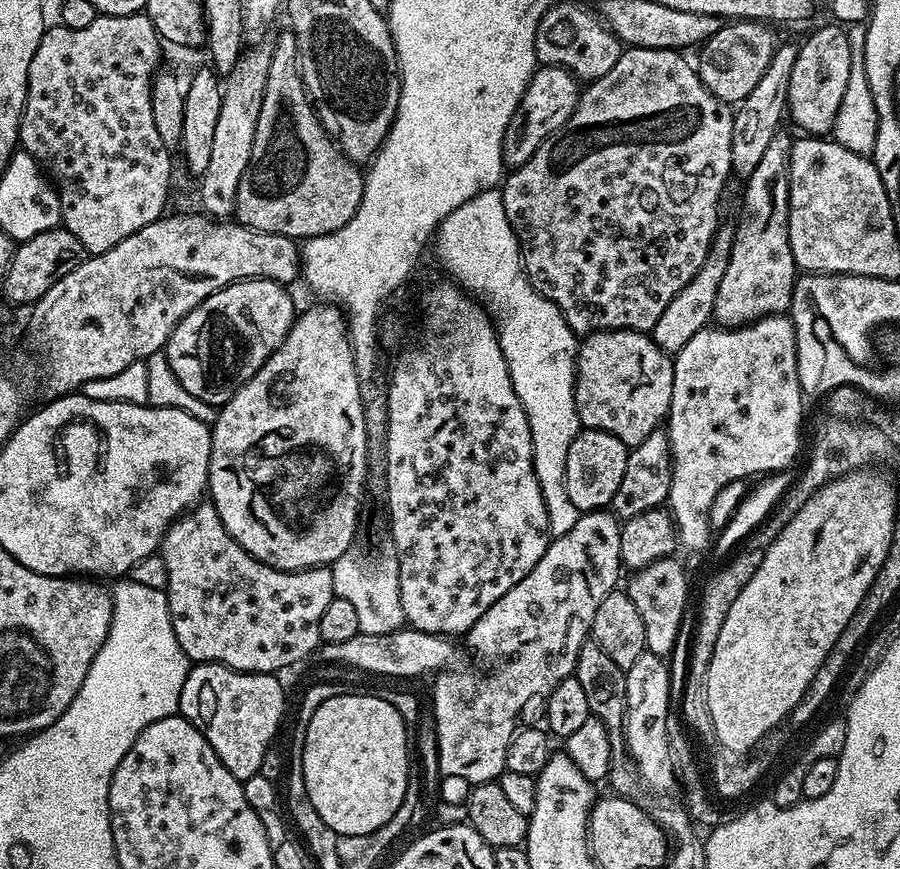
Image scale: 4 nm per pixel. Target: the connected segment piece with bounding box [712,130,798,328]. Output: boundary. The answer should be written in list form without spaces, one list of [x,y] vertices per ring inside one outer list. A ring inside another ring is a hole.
[[[779,130],[770,139],[766,154],[759,159],[758,166],[746,176],[748,185],[744,188],[744,221],[740,229],[735,229],[732,241],[732,253],[726,266],[726,274],[722,274],[722,282],[718,286],[718,298],[714,298],[712,320],[725,328],[739,328],[742,324],[753,324],[755,320],[763,320],[766,316],[778,316],[787,313],[792,307],[792,289],[798,279],[798,267],[791,254],[790,230],[788,229],[788,207],[790,206],[790,190],[788,189],[789,164],[793,137],[788,137],[784,130]]]

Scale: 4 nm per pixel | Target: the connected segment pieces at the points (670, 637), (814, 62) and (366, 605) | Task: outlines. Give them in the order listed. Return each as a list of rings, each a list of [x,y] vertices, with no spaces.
[[[676,558],[659,560],[650,566],[639,569],[636,576],[626,585],[628,597],[638,606],[646,630],[645,649],[655,656],[665,658],[676,648],[680,636],[680,623],[684,620],[684,607],[688,604],[688,576]]]
[[[829,22],[821,28],[813,27],[800,44],[797,61],[790,73],[787,115],[801,128],[800,132],[824,138],[836,127],[836,115],[846,94],[846,82],[850,82],[850,42],[847,31],[839,23]]]
[[[385,527],[370,535],[357,533],[346,553],[330,567],[335,596],[353,604],[361,632],[384,634],[403,627],[405,619],[401,604],[400,563]]]

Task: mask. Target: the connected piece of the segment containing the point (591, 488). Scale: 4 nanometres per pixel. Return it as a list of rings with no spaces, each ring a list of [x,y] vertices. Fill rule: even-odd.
[[[584,428],[570,442],[570,450],[566,454],[566,494],[570,494],[570,502],[574,502],[577,513],[595,512],[609,507],[618,490],[622,486],[622,474],[626,474],[629,447],[618,437],[597,428]]]

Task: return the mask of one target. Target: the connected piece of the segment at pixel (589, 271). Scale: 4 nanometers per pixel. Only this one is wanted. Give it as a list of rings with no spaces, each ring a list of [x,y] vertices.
[[[629,47],[627,50],[621,51],[618,62],[614,62],[614,67],[606,70],[606,74],[602,74],[602,78],[591,81],[581,91],[580,101],[574,110],[574,114],[570,114],[570,118],[566,118],[566,122],[558,130],[554,130],[547,136],[538,146],[538,150],[534,150],[534,154],[525,164],[519,165],[515,170],[507,173],[506,179],[502,184],[502,191],[505,204],[506,218],[509,219],[510,226],[518,238],[520,243],[520,258],[524,262],[524,272],[528,275],[528,281],[532,283],[533,288],[540,292],[550,302],[554,302],[560,308],[560,312],[566,318],[566,322],[571,326],[572,331],[577,334],[587,334],[590,332],[602,332],[614,328],[628,328],[631,332],[648,332],[658,322],[658,318],[662,318],[662,310],[666,310],[666,306],[670,306],[670,302],[674,298],[674,294],[678,294],[678,290],[682,290],[694,278],[694,274],[698,274],[698,270],[702,266],[702,262],[708,257],[708,249],[712,246],[712,237],[718,231],[716,224],[716,215],[720,212],[720,195],[724,192],[724,183],[728,180],[728,175],[733,175],[731,164],[731,128],[733,109],[729,105],[724,104],[718,98],[714,98],[714,94],[710,94],[710,90],[704,88],[704,83],[700,80],[699,71],[695,67],[684,68],[684,64],[680,64],[679,51],[670,48],[634,48]]]

